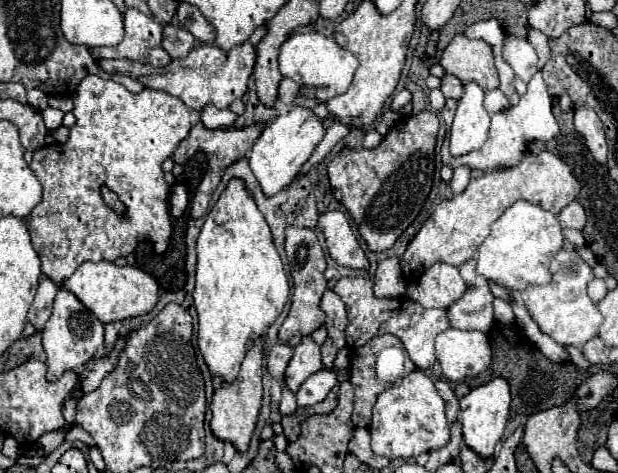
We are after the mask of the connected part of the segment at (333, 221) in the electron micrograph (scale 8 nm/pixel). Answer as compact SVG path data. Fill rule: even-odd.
M342 212L322 214L318 218L318 226L326 236L326 248L332 260L336 260L340 266L368 270L368 258Z

